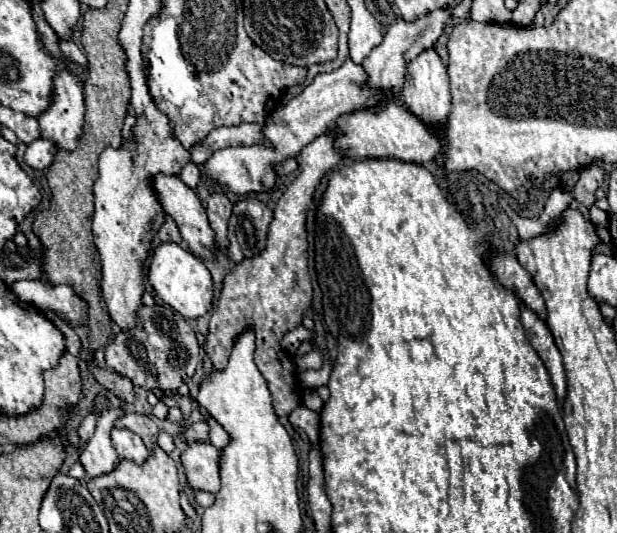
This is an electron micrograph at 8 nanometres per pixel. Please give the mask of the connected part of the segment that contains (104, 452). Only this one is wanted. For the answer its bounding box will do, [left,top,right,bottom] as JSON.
[79,407,125,477]

